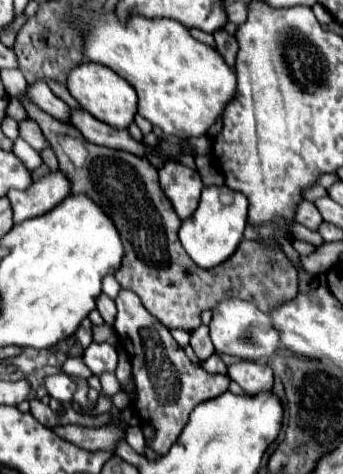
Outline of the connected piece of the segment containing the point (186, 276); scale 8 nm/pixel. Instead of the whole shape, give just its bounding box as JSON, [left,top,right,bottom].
[17,95,297,331]

